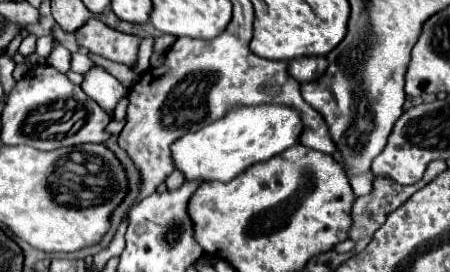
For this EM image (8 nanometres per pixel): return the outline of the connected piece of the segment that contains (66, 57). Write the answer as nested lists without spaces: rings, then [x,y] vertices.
[[[56,42],[54,52],[48,58],[48,64],[54,66],[58,72],[68,72],[70,70],[70,60],[72,60],[72,54],[62,44]]]

